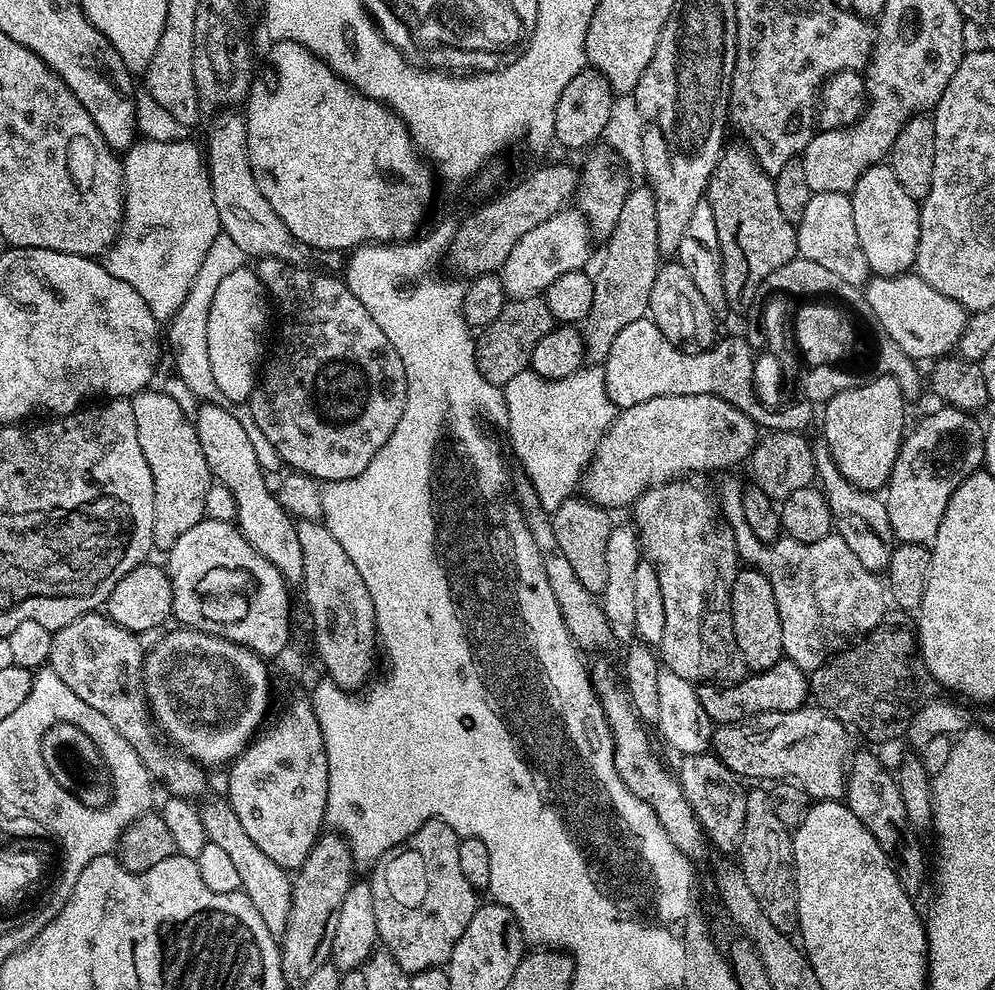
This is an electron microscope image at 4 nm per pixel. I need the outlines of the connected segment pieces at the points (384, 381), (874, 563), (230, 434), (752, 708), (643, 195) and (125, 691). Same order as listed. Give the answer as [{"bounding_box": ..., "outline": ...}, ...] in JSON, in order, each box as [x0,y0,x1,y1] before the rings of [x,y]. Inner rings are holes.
[{"bounding_box":[250,256,406,482],"outline":[[[269,256],[255,261],[256,276],[263,282],[264,291],[270,297],[275,311],[276,308],[280,311],[280,337],[276,340],[276,349],[273,352],[271,349],[270,355],[259,373],[256,389],[252,391],[250,397],[250,405],[258,430],[262,430],[262,434],[266,434],[266,438],[270,438],[270,446],[274,446],[277,457],[283,463],[285,460],[289,464],[287,466],[289,469],[304,472],[317,482],[345,480],[362,474],[362,470],[366,470],[366,466],[370,466],[374,454],[378,454],[378,450],[382,450],[382,446],[386,446],[386,438],[390,438],[390,434],[394,434],[394,426],[398,426],[398,418],[402,418],[402,410],[406,406],[406,370],[398,350],[394,350],[390,338],[386,338],[386,334],[382,334],[382,326],[378,326],[378,322],[374,322],[374,318],[370,318],[370,310],[366,310],[366,306],[362,306],[362,302],[358,302],[358,298],[354,298],[347,283],[341,277],[339,280],[336,276],[311,276],[307,272],[308,270],[307,267],[287,264],[278,258]]]},{"bounding_box":[812,443,894,573],"outline":[[[817,443],[812,449],[812,457],[816,463],[816,480],[828,497],[835,535],[840,536],[846,546],[850,546],[866,570],[883,573],[888,567],[888,559],[894,547],[890,518],[886,514],[883,499],[877,493],[867,492],[850,483],[842,470],[838,470],[827,444]]]},{"bounding_box":[194,402,302,582],"outline":[[[204,402],[201,408],[194,412],[194,423],[198,442],[202,442],[202,454],[206,454],[206,462],[210,466],[213,477],[219,483],[229,488],[237,503],[237,514],[234,521],[240,533],[264,558],[276,567],[289,582],[302,581],[302,546],[298,546],[298,530],[296,529],[293,517],[289,516],[287,510],[280,505],[278,498],[274,495],[273,489],[268,489],[266,473],[261,468],[257,456],[254,454],[254,445],[251,444],[245,428],[239,422],[235,411],[227,412],[225,405],[220,402]]]},{"bounding_box":[697,659,810,725],"outline":[[[790,659],[770,666],[770,670],[752,672],[737,684],[697,684],[698,702],[712,719],[713,725],[739,724],[749,716],[763,712],[785,712],[805,707],[810,700],[810,680],[802,669]]]},{"bounding_box":[582,187,662,366],"outline":[[[629,187],[626,202],[622,202],[622,214],[618,214],[618,226],[614,226],[605,244],[608,245],[604,248],[600,269],[594,272],[594,303],[582,322],[584,355],[596,366],[603,365],[610,346],[614,346],[614,338],[618,338],[630,322],[648,316],[650,290],[662,263],[658,251],[658,214],[651,188]]]},{"bounding_box":[48,611,208,801],"outline":[[[103,611],[88,612],[53,632],[48,659],[50,671],[58,674],[58,678],[62,678],[62,682],[66,682],[66,686],[70,686],[70,690],[82,698],[82,702],[94,706],[94,710],[102,710],[102,714],[110,718],[110,726],[114,726],[114,730],[118,730],[118,734],[122,734],[122,738],[134,746],[153,781],[160,783],[161,780],[164,783],[168,796],[199,801],[208,788],[205,765],[189,759],[158,735],[144,691],[146,648],[140,645],[140,640],[137,633],[118,626]]]}]

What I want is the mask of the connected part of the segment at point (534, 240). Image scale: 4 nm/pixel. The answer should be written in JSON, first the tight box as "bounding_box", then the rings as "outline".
{"bounding_box":[498,210,594,300],"outline":[[[579,210],[568,211],[557,212],[518,238],[514,250],[510,250],[510,258],[506,258],[504,267],[498,273],[504,284],[505,297],[521,300],[541,295],[550,282],[554,282],[554,278],[562,278],[562,274],[578,272],[585,267],[584,263],[592,252],[594,237],[588,230],[583,214]]]}

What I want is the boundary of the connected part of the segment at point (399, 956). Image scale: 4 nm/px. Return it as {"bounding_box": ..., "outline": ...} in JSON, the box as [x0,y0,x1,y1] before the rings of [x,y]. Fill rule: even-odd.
{"bounding_box":[370,819,478,974],"outline":[[[430,819],[410,839],[394,846],[371,869],[370,883],[374,894],[374,918],[378,922],[379,943],[392,955],[401,973],[411,974],[427,968],[447,965],[450,954],[462,938],[462,930],[470,926],[478,907],[477,889],[466,882],[462,866],[458,866],[461,837],[445,820]]]}

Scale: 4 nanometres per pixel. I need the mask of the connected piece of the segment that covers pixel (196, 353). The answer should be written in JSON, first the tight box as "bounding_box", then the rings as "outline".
{"bounding_box":[166,243,245,377],"outline":[[[215,243],[206,253],[205,261],[200,265],[200,270],[191,284],[189,294],[180,306],[180,310],[170,319],[166,328],[166,342],[174,350],[174,368],[177,377],[184,374],[200,374],[202,370],[210,369],[210,356],[207,349],[207,323],[209,321],[210,305],[214,300],[214,293],[218,290],[219,283],[234,270],[245,265],[244,252],[233,248],[220,250],[221,245]]]}

